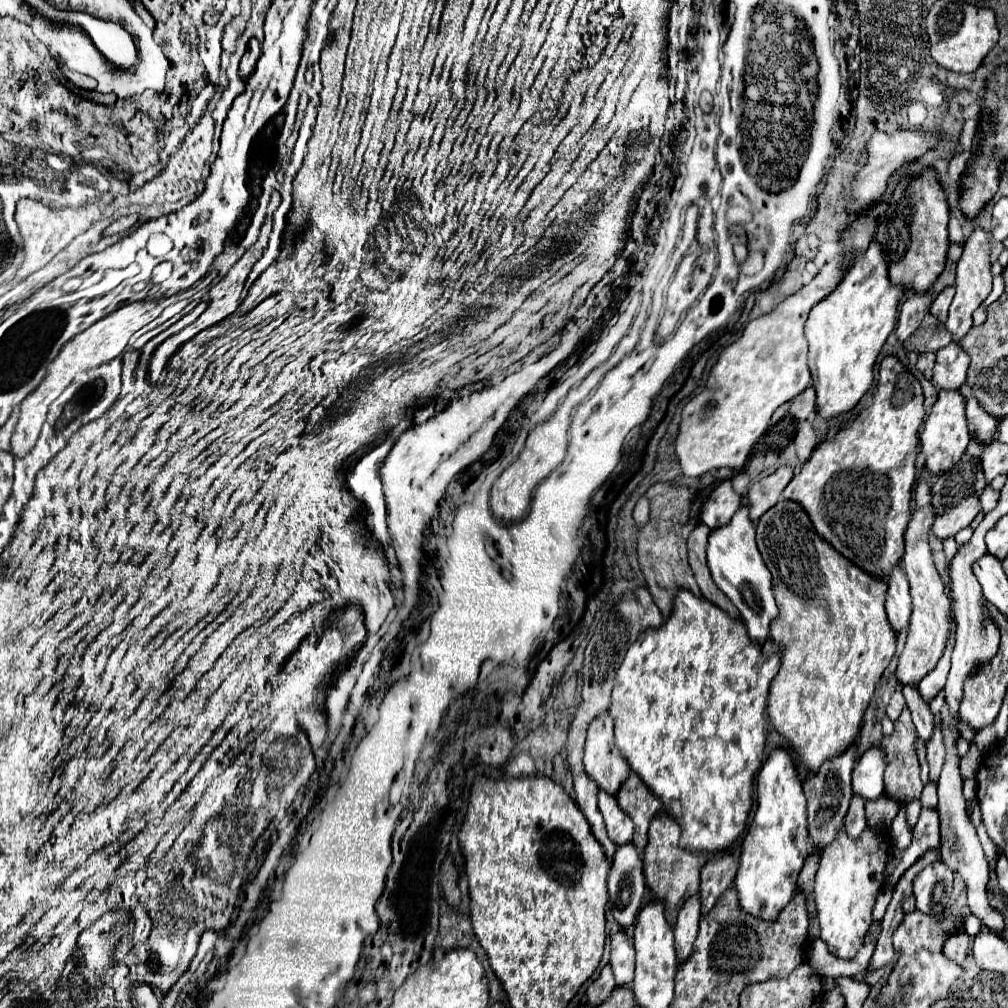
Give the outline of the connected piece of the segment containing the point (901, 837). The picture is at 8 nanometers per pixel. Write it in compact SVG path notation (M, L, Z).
M901 804L901 810L891 824L891 838L897 848L907 848L911 844L911 828L905 822L905 804Z

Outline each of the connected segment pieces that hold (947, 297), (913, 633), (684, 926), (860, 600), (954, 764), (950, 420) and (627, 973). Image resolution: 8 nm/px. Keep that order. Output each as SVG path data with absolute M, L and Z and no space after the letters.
M949 286L931 304L931 316L935 316L941 324L945 324L945 320L947 320L947 312L949 312L949 304L953 300L953 294L955 294L955 288Z
M919 482L915 488L915 510L909 522L909 528L905 532L905 554L903 554L903 568L909 578L909 590L913 598L913 612L911 612L911 624L907 632L907 644L903 648L903 654L899 656L899 666L895 670L895 678L901 686L917 686L925 674L929 674L939 658L943 656L949 632L951 632L951 604L945 590L945 584L939 576L939 572L933 566L931 548L927 542L931 524L933 524L933 508L931 508L931 490L925 482Z
M693 896L685 902L685 906L679 912L677 924L675 924L675 950L677 950L677 962L679 966L685 964L685 960L693 952L693 942L697 938L697 928L699 928L699 896Z
M779 500L761 516L757 548L773 576L773 594L779 606L779 616L771 624L771 638L777 638L781 646L781 670L769 690L767 714L775 730L793 746L801 764L807 766L809 774L815 774L825 760L845 752L857 740L875 686L893 658L895 634L885 614L887 584L871 578L837 554L815 532L809 516L797 502Z
M943 724L943 744L945 744L947 756L945 756L945 764L943 764L941 778L939 778L939 806L937 806L939 820L941 820L941 862L947 864L951 870L957 870L959 876L963 878L965 890L967 890L967 906L969 906L971 914L975 914L981 920L981 924L987 926L989 930L1003 934L1003 930L1005 930L1003 916L987 900L989 864L985 860L981 842L971 824L971 818L967 812L967 800L963 798L963 778L959 772L961 756L957 754L957 738L959 738L959 730L955 726Z
M941 390L919 436L919 446L925 456L925 466L929 468L931 474L943 474L951 470L965 454L969 442L971 434L967 430L967 420L965 420L965 398L957 390Z
M619 930L611 938L611 960L613 976L617 986L627 986L633 980L633 970L635 970L635 948L633 940L627 936L625 930Z

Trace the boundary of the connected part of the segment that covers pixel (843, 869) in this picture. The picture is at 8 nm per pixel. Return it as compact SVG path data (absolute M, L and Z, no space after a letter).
M841 828L833 844L829 844L829 848L821 852L821 864L815 876L815 904L817 904L817 920L819 920L819 930L821 930L819 938L827 944L829 952L841 960L855 958L855 954L859 952L863 944L863 936L867 934L871 926L871 912L873 912L877 894L885 882L883 872L885 872L889 852L891 852L891 846L887 844L887 836L869 828L857 840L849 838L845 830Z

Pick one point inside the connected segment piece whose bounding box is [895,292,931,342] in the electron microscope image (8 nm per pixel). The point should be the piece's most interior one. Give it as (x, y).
(913, 309)

